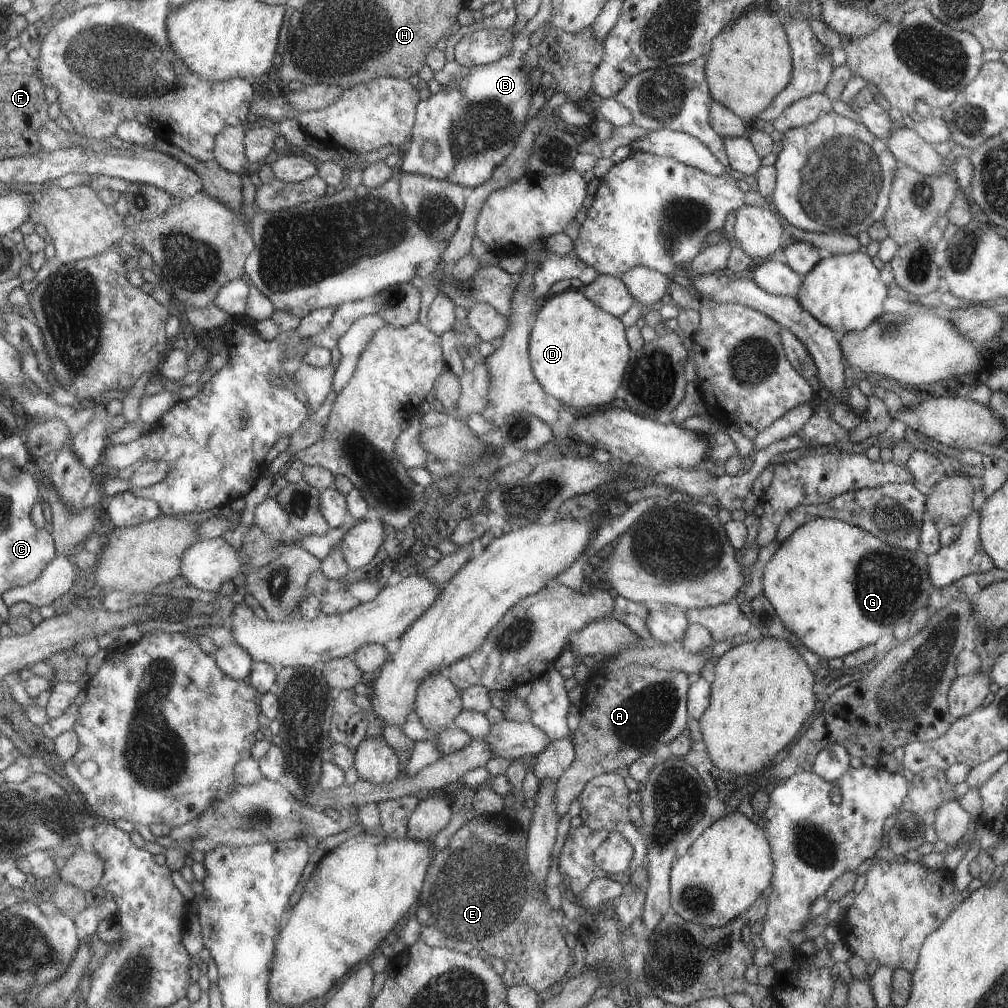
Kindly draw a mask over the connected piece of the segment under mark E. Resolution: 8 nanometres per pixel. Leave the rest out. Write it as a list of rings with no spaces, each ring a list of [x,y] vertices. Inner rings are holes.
[[[462,785],[459,788],[451,788],[445,791],[446,796],[451,800],[454,811],[468,811],[473,818],[467,822],[458,833],[456,833],[450,844],[442,851],[439,852],[433,860],[432,866],[429,868],[429,875],[427,876],[425,887],[423,888],[422,896],[419,900],[419,909],[416,916],[422,921],[423,935],[422,940],[427,942],[433,947],[444,947],[454,949],[463,953],[469,954],[471,957],[487,956],[489,959],[502,958],[505,962],[504,974],[501,976],[505,981],[507,987],[512,985],[528,985],[534,989],[538,994],[542,990],[546,990],[549,986],[561,980],[566,971],[573,966],[572,964],[572,950],[566,946],[564,935],[560,933],[560,928],[567,923],[562,909],[553,909],[547,902],[545,893],[535,887],[533,876],[531,875],[528,865],[528,840],[527,835],[523,834],[521,829],[517,826],[515,821],[510,822],[502,816],[485,816],[476,814],[473,804],[473,796],[475,795],[476,788],[466,787]],[[510,823],[514,826],[508,828],[508,831],[499,829],[499,824],[506,824],[507,828]]]

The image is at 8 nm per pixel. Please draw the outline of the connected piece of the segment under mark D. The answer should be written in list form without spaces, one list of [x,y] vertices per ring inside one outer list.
[[[570,288],[554,295],[536,312],[536,322],[529,334],[529,361],[533,375],[550,396],[574,412],[584,412],[584,408],[600,409],[600,406],[606,406],[614,398],[614,392],[624,380],[624,371],[632,353],[626,331],[627,328],[618,317],[596,307],[577,289]]]

